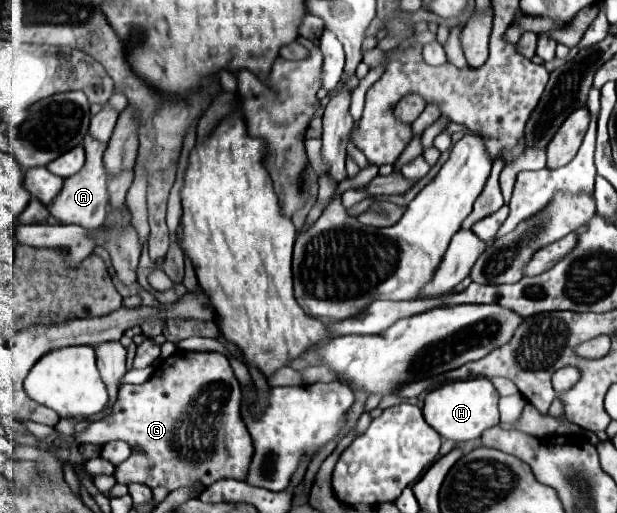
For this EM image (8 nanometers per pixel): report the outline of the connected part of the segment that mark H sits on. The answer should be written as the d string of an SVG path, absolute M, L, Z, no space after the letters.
M487 378L457 380L457 382L447 382L425 396L423 416L427 424L435 428L443 438L449 438L453 442L467 442L479 438L487 428L499 424L497 402L499 394Z

